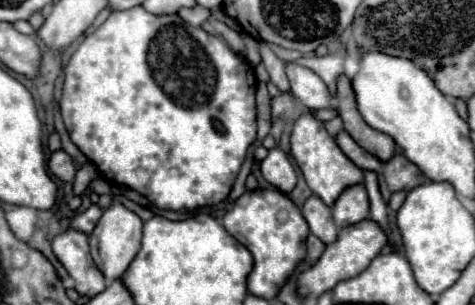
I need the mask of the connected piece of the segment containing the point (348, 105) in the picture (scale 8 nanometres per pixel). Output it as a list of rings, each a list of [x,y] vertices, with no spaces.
[[[342,75],[338,79],[338,113],[344,121],[344,129],[350,133],[350,137],[368,153],[372,153],[374,157],[378,157],[382,163],[386,163],[396,149],[396,143],[392,141],[392,137],[372,129],[370,125],[364,123],[358,107],[356,107],[356,97],[354,97],[354,89],[352,83],[346,75]]]

